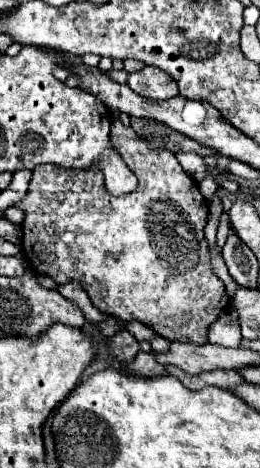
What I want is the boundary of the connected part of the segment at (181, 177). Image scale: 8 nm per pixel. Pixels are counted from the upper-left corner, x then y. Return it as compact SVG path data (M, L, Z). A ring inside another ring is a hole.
M120 120L112 122L114 148L138 176L138 190L128 196L110 196L98 170L70 170L52 164L34 168L26 198L18 204L26 212L22 222L22 252L36 274L46 274L58 284L78 280L84 284L92 304L110 316L132 322L138 320L168 340L206 344L208 326L214 324L230 306L222 280L212 272L210 246L204 238L208 202L198 184L182 170L170 150L150 150L138 134Z

